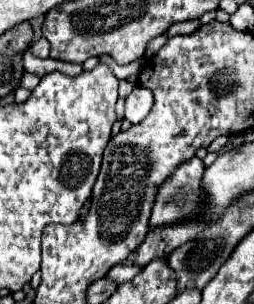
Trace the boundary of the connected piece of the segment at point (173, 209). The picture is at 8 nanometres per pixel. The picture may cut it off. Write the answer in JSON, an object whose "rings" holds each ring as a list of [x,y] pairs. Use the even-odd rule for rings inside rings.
{"rings":[[[193,157],[185,161],[169,179],[161,185],[153,211],[151,211],[151,227],[169,225],[181,219],[191,217],[203,201],[201,191],[201,175],[203,175],[203,161]]]}

